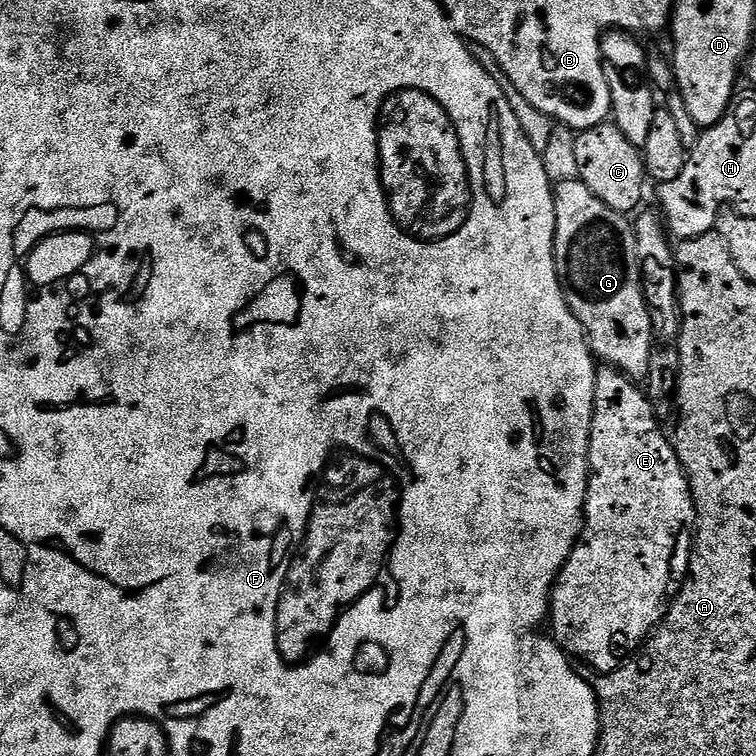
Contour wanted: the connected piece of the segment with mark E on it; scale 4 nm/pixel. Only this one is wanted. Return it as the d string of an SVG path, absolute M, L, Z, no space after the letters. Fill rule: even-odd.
M600 366L596 369L594 382L594 410L592 411L592 433L588 443L588 497L584 503L584 529L580 531L578 542L564 563L564 569L558 574L552 585L550 597L550 624L557 644L577 661L585 660L597 673L614 672L625 660L629 659L656 631L664 618L665 611L673 599L674 593L683 585L688 575L688 562L692 559L692 541L696 530L696 504L692 500L692 491L688 485L688 476L676 456L673 441L664 437L661 421L657 420L648 401L647 391L631 376L624 375L618 368Z

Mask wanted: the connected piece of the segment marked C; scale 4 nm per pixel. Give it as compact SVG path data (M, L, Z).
M605 122L579 133L574 142L574 151L578 161L579 180L610 211L632 214L632 211L635 213L641 207L640 199L644 196L644 184L646 185L644 154L629 142L616 124Z

